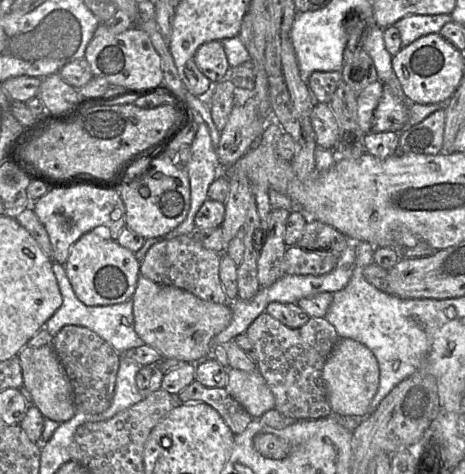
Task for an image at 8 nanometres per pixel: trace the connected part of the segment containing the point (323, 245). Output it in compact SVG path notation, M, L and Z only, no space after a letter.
M308 219L303 235L296 246L306 250L340 253L348 245L349 238L334 227L318 220Z

